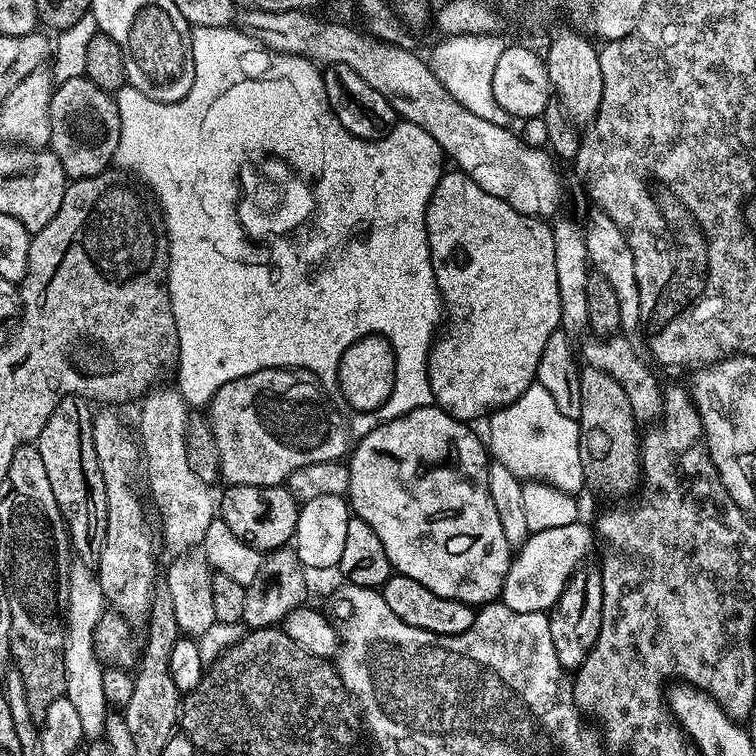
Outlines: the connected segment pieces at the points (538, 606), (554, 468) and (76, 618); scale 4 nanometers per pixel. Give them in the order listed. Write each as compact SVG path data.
M583 522L531 533L527 542L515 549L499 599L510 610L518 610L522 614L548 612L558 602L573 572L589 559L592 540L593 529L589 525L587 528Z
M531 384L517 400L510 402L504 408L497 408L487 417L486 423L488 423L486 444L490 449L491 459L497 464L506 466L506 470L510 470L510 474L517 476L521 482L549 484L558 490L573 494L579 493L580 487L582 489L585 487L586 481L580 457L579 423L566 418L566 414L558 410L554 398L550 398L548 391L542 390L540 384Z
M88 566L75 567L68 572L68 613L65 611L62 616L64 695L74 706L78 718L82 718L82 734L85 741L91 742L103 737L104 719L110 715L110 706L102 690L104 668L97 660L94 650L94 630L98 618L102 618L106 610L106 601L93 569Z

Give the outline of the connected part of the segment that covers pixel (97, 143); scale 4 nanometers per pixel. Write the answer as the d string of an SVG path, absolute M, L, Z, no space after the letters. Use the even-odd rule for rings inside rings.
M83 75L55 85L52 105L60 106L60 110L64 110L66 114L64 144L60 136L62 130L56 130L50 141L51 151L55 152L62 162L64 173L72 180L81 180L105 171L106 165L114 156L113 133L110 134L104 129L104 119L108 115L111 117L114 112L113 97L98 86L94 86L94 82L90 82L87 76Z

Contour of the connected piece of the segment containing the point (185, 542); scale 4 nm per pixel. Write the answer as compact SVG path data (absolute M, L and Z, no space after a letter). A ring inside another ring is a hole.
M153 387L138 404L138 436L142 441L142 464L146 472L148 468L148 492L160 511L158 532L162 537L163 547L165 544L172 554L188 554L203 545L206 526L210 526L218 508L214 503L214 492L212 496L213 489L190 470L189 459L186 456L190 409L175 387L160 387Z

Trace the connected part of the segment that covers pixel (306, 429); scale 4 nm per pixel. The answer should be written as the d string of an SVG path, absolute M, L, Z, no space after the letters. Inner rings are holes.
M271 368L270 370L258 370L254 374L246 374L234 382L226 382L214 394L211 404L206 409L206 417L209 426L212 428L212 440L217 443L218 458L220 459L220 477L225 485L245 484L246 486L274 486L275 484L283 485L294 474L294 470L302 470L302 466L310 466L318 462L334 460L343 461L350 452L350 433L348 431L348 421L345 413L339 412L331 404L329 393L325 392L320 386L320 381L312 375L311 372L301 372L299 368Z

